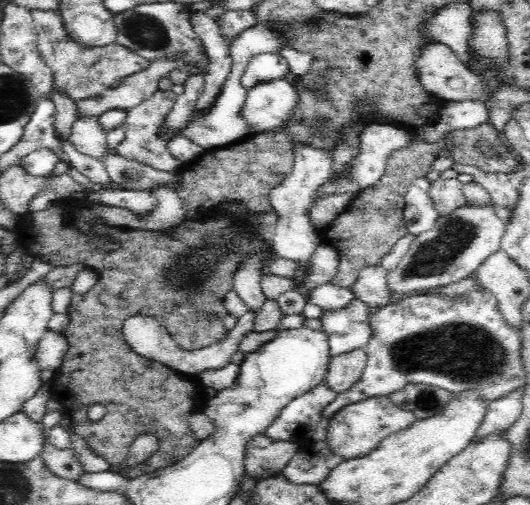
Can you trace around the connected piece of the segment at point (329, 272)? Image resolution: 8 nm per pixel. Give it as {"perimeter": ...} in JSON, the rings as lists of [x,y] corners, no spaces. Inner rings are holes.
{"perimeter":[[[321,242],[312,256],[311,266],[308,273],[311,274],[311,283],[307,287],[303,287],[300,293],[306,297],[309,291],[315,289],[317,284],[329,282],[334,277],[334,273],[338,269],[339,251],[327,242]]]}

